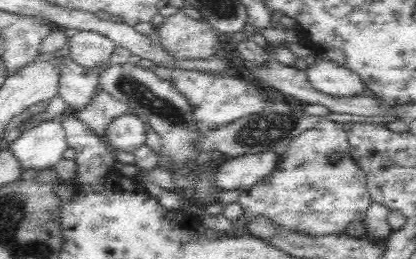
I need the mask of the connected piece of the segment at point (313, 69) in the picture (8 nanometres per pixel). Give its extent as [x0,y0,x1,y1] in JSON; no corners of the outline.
[305,60,365,96]

